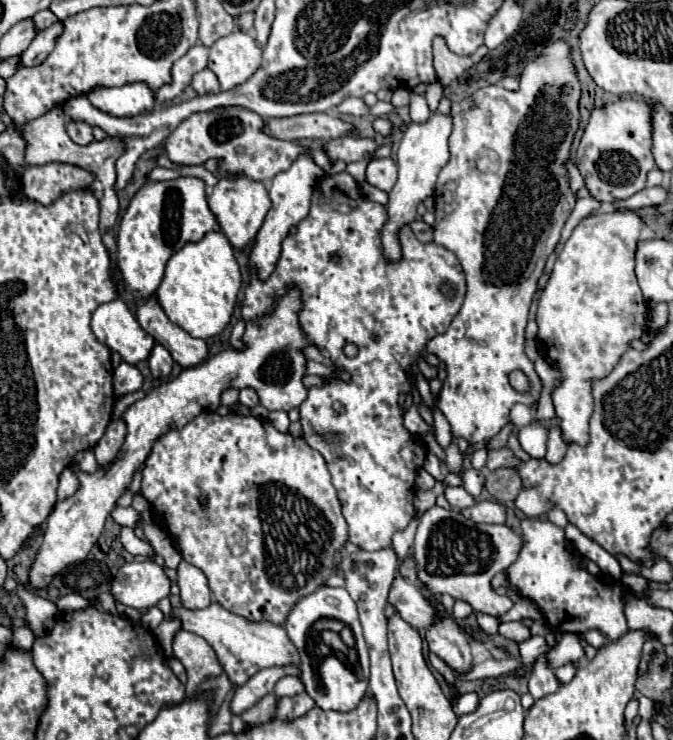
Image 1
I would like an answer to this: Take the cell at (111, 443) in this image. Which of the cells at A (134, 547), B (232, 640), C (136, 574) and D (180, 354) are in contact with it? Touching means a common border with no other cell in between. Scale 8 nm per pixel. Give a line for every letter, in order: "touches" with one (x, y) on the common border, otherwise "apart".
A: apart
B: apart
C: apart
D: apart

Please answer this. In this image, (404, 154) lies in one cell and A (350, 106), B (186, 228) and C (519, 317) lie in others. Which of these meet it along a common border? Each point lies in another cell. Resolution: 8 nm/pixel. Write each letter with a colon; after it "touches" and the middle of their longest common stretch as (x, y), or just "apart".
A: apart
B: apart
C: touches (448, 151)

